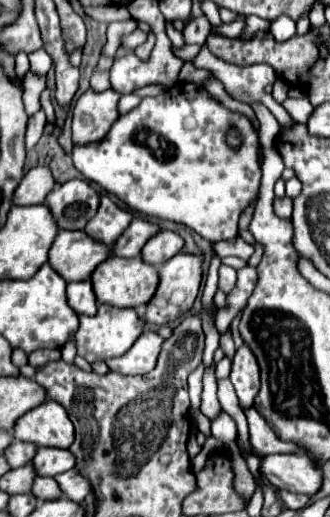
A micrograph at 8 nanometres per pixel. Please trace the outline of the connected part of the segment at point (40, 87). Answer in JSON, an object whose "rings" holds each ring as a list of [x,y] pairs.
{"rings":[[[28,71],[28,75],[24,77],[24,95],[22,95],[28,115],[42,109],[40,95],[44,89],[46,89],[46,77],[40,77],[40,75],[34,75],[32,71]]]}

